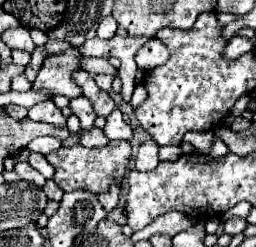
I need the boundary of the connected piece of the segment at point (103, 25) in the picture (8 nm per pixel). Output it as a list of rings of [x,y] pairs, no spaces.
[[[105,17],[101,23],[99,23],[99,29],[97,29],[97,37],[101,39],[111,39],[117,31],[117,21],[113,17]]]

